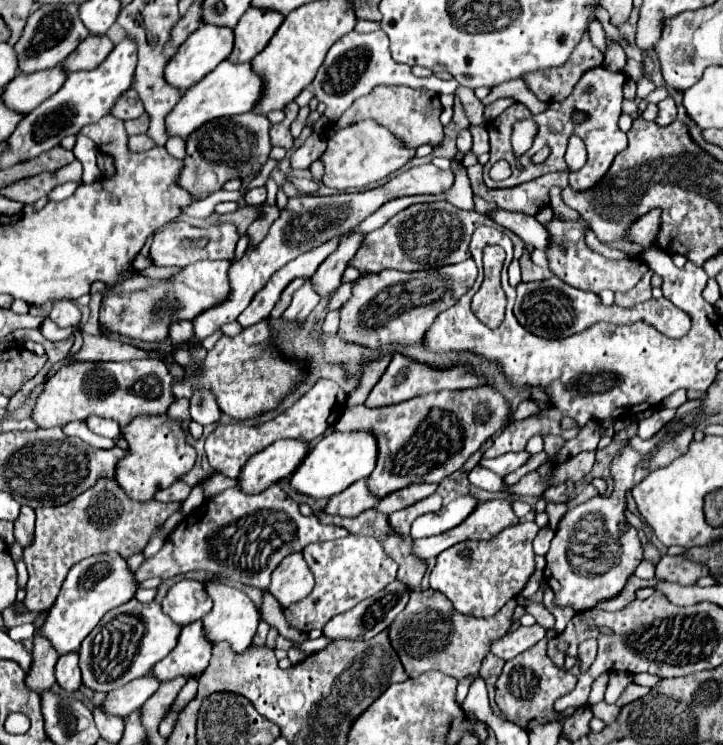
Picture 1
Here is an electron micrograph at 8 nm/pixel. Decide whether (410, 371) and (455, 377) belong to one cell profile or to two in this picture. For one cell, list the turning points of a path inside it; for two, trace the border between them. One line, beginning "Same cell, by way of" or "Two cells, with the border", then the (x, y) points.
Same cell, by way of (433, 375)

